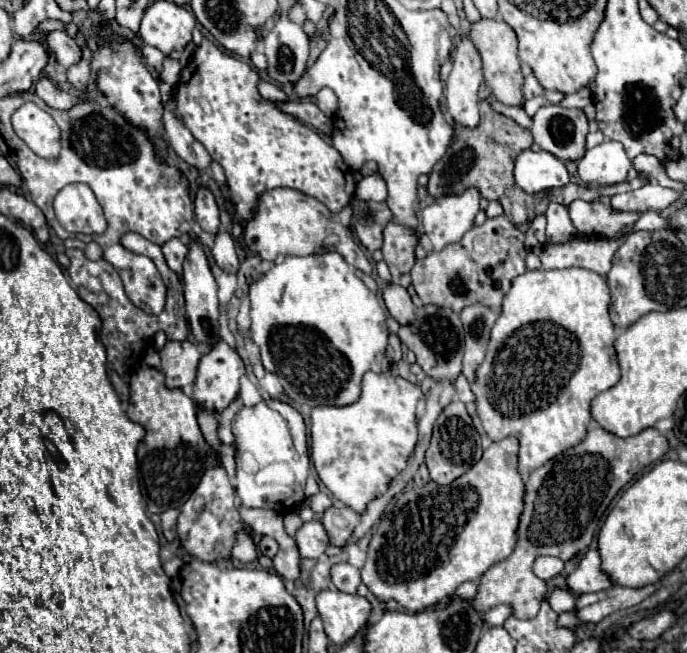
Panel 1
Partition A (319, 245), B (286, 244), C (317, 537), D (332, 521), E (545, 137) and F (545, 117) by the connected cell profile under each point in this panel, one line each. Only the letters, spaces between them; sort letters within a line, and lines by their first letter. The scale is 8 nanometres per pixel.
A B
C
D
E F

